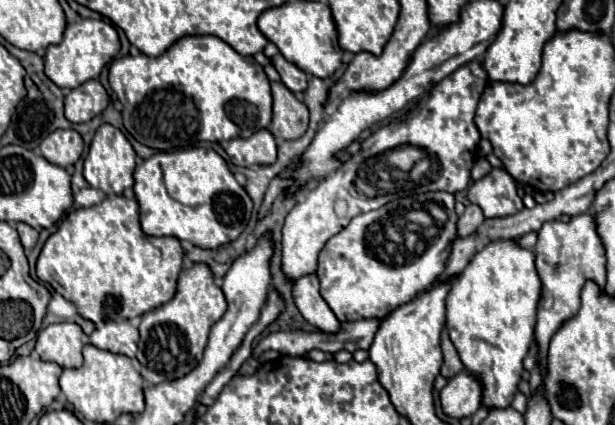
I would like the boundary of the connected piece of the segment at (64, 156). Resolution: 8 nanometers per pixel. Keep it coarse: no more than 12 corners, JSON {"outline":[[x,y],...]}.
{"outline":[[54,130],[38,150],[66,168],[82,156],[76,130]]}

